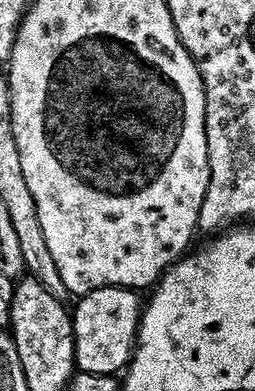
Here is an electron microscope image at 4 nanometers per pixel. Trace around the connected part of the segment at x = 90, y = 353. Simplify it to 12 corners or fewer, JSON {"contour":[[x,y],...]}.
{"contour":[[95,288],[72,313],[79,371],[115,375],[135,347],[142,302]]}

